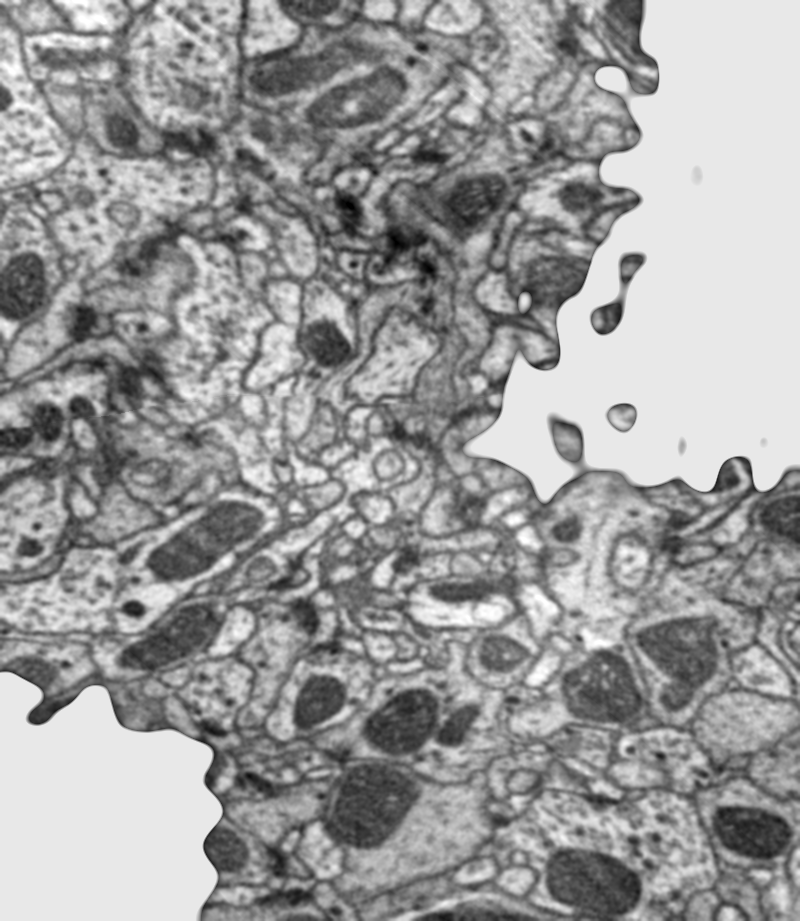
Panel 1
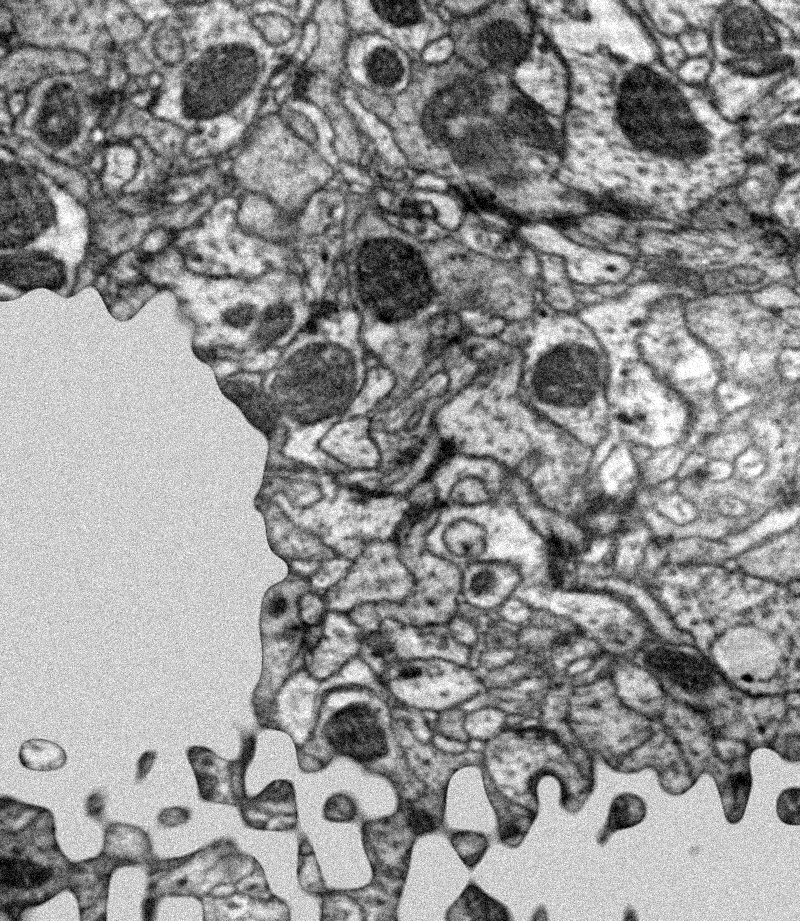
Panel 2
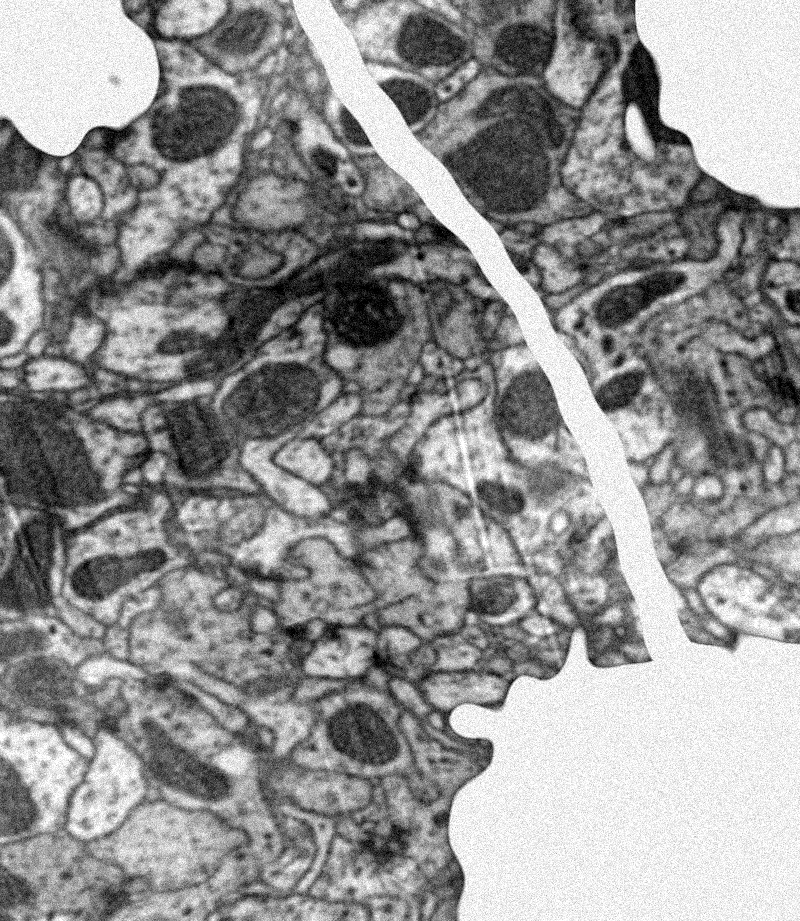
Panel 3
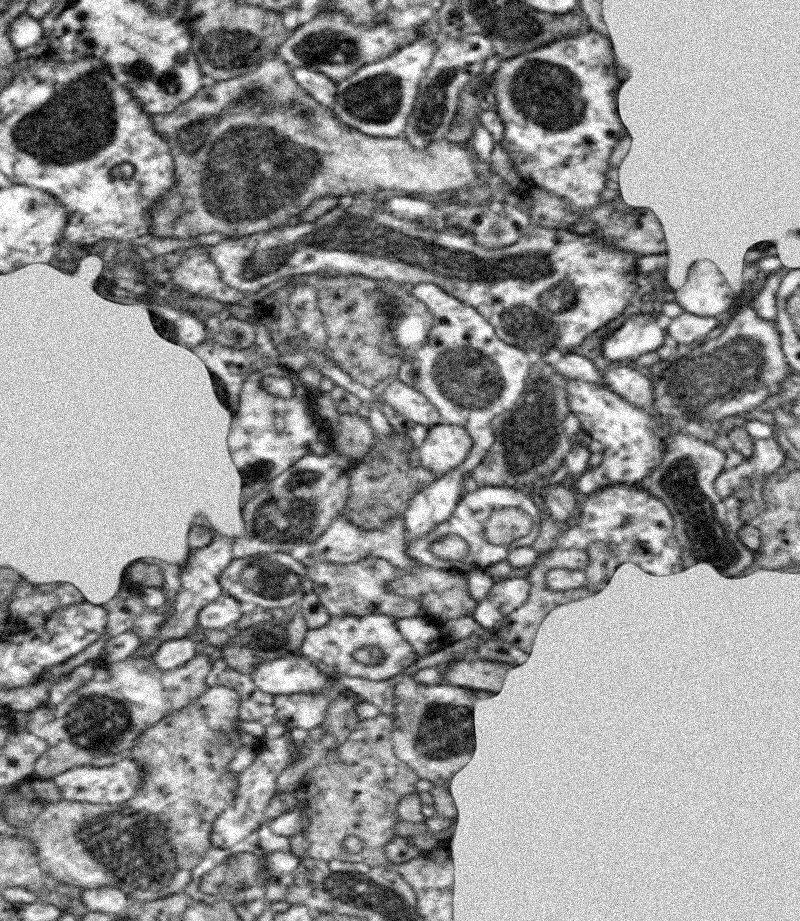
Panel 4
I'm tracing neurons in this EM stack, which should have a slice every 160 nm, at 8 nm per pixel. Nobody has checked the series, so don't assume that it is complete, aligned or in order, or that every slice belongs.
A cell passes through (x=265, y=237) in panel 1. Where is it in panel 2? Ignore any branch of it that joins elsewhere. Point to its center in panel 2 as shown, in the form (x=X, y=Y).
(x=587, y=265)

